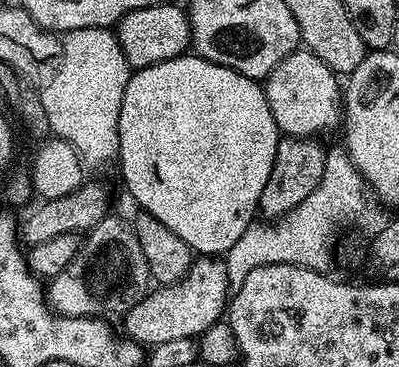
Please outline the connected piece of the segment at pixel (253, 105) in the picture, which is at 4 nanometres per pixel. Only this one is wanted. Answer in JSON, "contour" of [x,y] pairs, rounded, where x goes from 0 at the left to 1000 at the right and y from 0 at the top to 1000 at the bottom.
{"contour":[[[461,150],[331,196],[323,226],[313,237],[313,259],[298,305],[293,450],[308,458],[308,493],[318,501],[331,542],[348,556],[346,567],[356,578],[404,597],[404,608],[414,608],[414,619],[424,619],[424,629],[434,629],[434,640],[444,640],[444,651],[454,651],[479,676],[481,692],[546,700],[566,695],[594,651],[602,651],[617,624],[642,599],[649,580],[654,520],[664,520],[664,499],[674,499],[674,466],[684,466],[684,433],[694,422],[702,371],[694,335],[684,324],[684,302],[674,292],[669,262],[652,223],[604,204],[574,183],[554,183],[544,172],[516,166],[511,155]]]}

